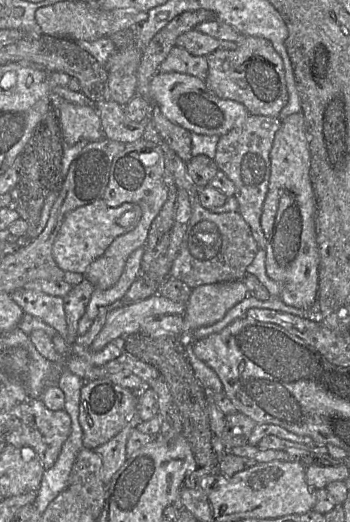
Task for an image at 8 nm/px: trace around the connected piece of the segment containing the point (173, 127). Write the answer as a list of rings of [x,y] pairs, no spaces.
[[[153,104],[152,108],[152,122],[163,142],[181,160],[188,162],[193,157],[191,153],[191,132],[169,121],[163,116],[159,106],[156,104]]]

